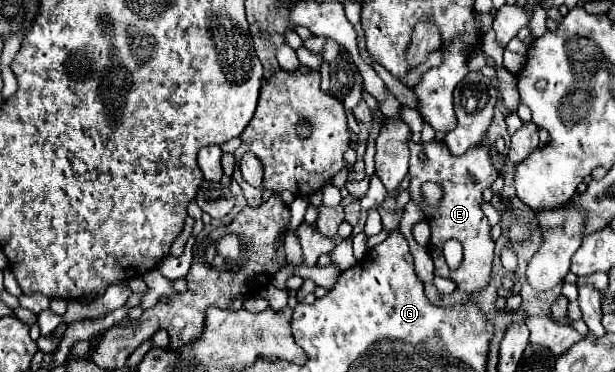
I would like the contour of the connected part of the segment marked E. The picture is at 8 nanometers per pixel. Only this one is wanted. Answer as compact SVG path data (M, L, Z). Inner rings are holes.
M484 136L484 144L466 150L462 156L454 156L448 150L448 146L444 144L444 140L442 142L432 140L432 142L422 142L422 144L412 144L410 142L410 170L408 170L410 186L408 186L408 192L410 192L410 200L416 206L422 208L422 212L426 216L426 222L430 224L430 230L432 230L428 250L430 250L430 256L434 260L434 268L436 268L434 274L454 280L458 284L458 288L468 292L468 294L472 294L476 290L482 290L488 284L490 270L492 270L492 254L494 254L494 240L492 240L492 234L490 234L492 226L488 224L486 216L482 214L480 202L482 202L482 190L486 186L490 186L500 174L494 168L488 150L490 150L488 136ZM420 152L426 154L426 162L418 160ZM426 180L438 182L444 190L444 198L436 208L430 208L422 202L420 186ZM450 238L460 240L462 246L464 246L464 260L462 260L460 268L456 268L456 270L448 268L448 264L444 260L444 254L442 254L442 246Z

